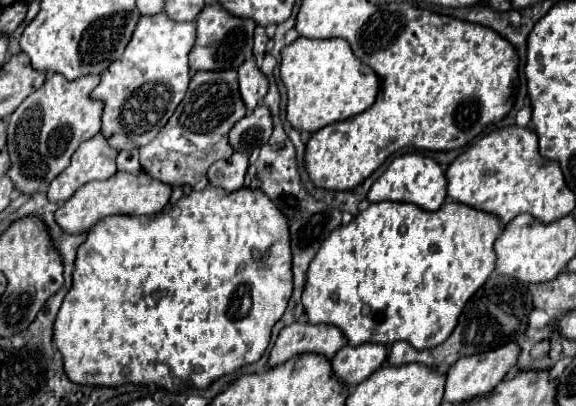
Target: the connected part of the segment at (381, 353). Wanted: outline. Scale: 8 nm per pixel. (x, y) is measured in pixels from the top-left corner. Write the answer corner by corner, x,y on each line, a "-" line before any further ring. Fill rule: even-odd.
363,344
359,348
345,346
333,356
333,372
345,384
359,384
369,378
387,360
383,344

